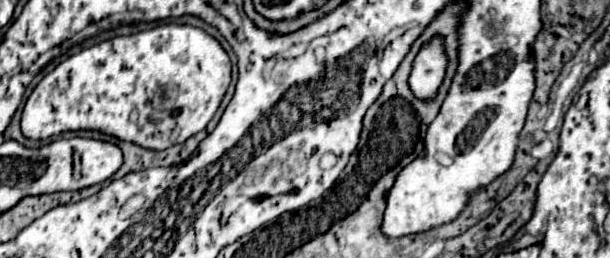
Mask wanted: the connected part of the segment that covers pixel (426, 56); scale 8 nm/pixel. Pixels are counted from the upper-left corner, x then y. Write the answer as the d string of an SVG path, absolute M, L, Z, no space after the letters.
M435 37L415 57L413 71L409 77L409 87L415 93L415 97L419 97L419 99L435 97L435 93L443 81L445 63L447 63L447 59L443 55L443 41L439 37Z

